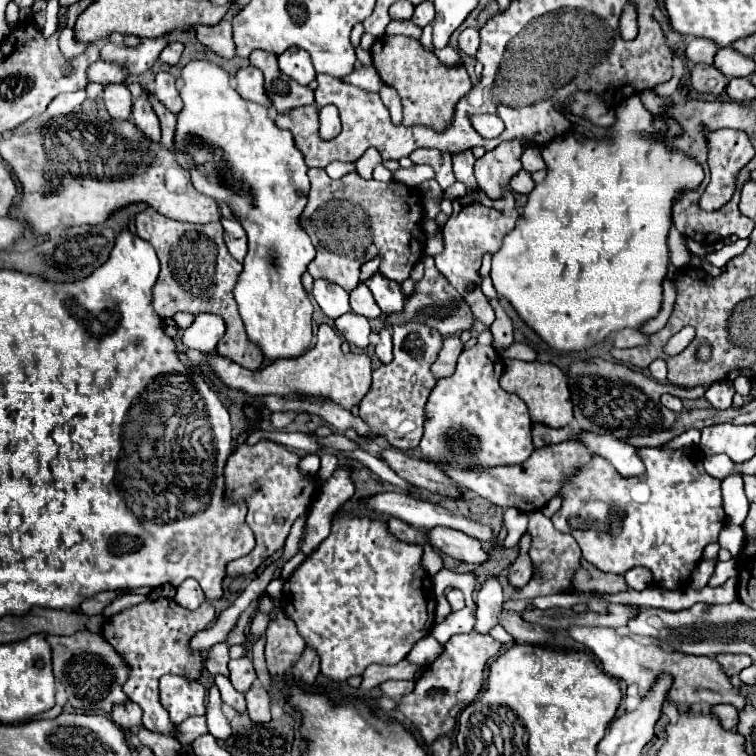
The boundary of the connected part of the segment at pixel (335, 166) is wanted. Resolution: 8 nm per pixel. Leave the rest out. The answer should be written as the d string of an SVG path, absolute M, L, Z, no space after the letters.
M334 161L325 168L325 171L328 174L328 176L329 174L331 174L331 176L329 176L330 178L338 180L344 175L356 171L356 169L353 163L346 164L339 161Z

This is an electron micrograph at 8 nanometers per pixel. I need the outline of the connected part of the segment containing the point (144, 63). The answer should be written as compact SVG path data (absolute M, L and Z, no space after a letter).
M140 37L138 47L118 47L112 41L108 41L102 47L100 57L104 61L114 61L114 63L126 65L132 75L140 75L154 65L154 61L158 59L158 55L162 53L162 49L166 45L168 45L166 37L156 37L156 39Z

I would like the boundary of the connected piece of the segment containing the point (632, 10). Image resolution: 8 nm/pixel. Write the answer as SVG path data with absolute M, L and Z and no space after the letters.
M628 3L622 11L620 17L620 35L622 39L634 39L638 35L638 25L636 25L636 5Z

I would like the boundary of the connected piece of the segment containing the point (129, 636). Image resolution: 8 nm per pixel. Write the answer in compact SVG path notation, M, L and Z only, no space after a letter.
M174 599L144 601L130 609L124 609L106 619L102 625L102 637L114 647L118 655L130 667L128 681L122 691L126 697L142 707L142 725L148 731L172 735L172 723L168 721L168 711L160 705L158 699L158 681L162 675L182 675L188 681L198 681L202 673L202 655L190 649L190 639L206 629L214 619L214 607L210 601L204 601L198 609L190 611L180 607Z

